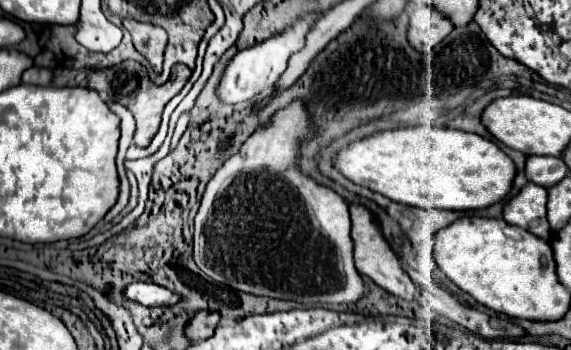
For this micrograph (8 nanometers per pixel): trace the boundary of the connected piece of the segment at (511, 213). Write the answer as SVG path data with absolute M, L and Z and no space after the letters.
M526 183L522 191L504 205L502 219L548 241L552 233L546 225L546 189L534 183Z

